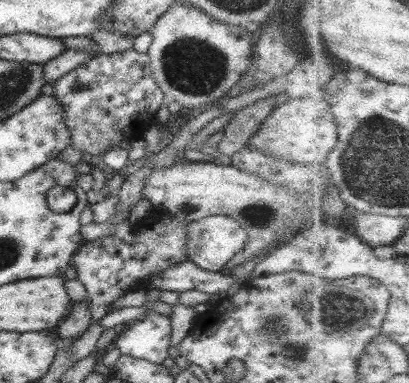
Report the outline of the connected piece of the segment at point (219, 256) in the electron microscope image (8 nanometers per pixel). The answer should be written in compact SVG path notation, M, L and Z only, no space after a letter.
M206 216L185 225L185 252L187 260L207 272L220 272L225 263L243 251L247 245L247 231L238 222L226 216Z

